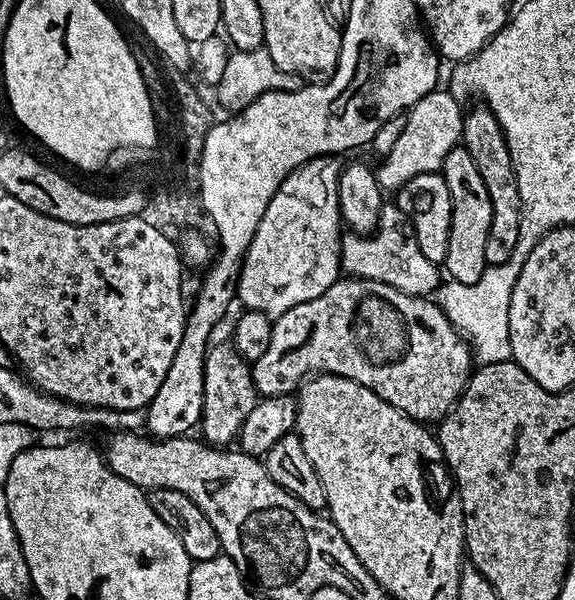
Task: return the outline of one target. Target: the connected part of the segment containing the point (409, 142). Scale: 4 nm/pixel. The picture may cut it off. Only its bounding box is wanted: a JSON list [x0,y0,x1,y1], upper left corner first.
[376,90,463,190]

